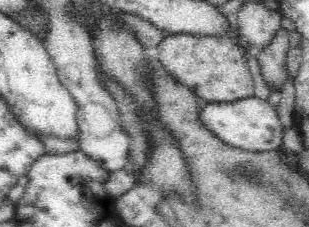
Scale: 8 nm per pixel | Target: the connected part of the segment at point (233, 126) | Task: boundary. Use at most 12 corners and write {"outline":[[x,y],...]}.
{"outline":[[272,101],[208,103],[200,121],[244,151],[282,148]]}

